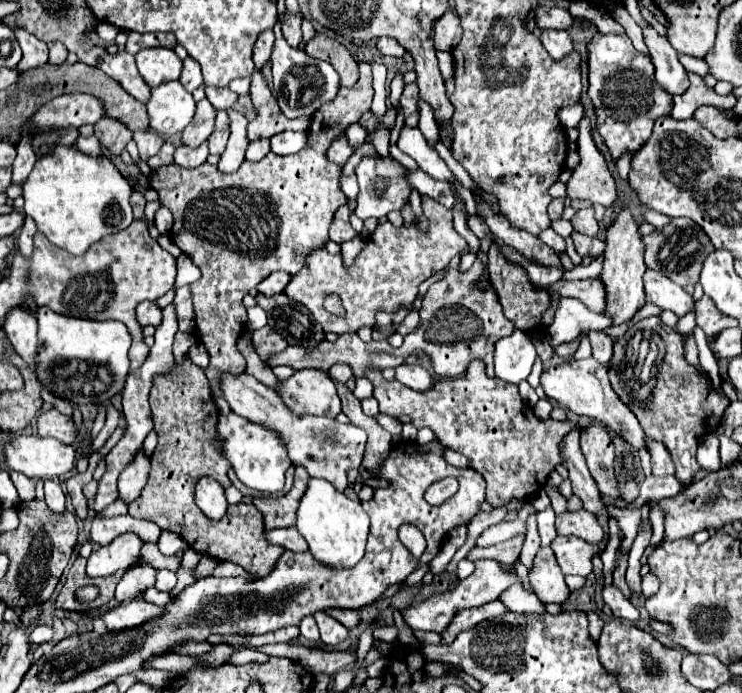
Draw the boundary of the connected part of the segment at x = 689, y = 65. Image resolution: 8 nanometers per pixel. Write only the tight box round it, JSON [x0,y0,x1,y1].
[679,54,709,77]

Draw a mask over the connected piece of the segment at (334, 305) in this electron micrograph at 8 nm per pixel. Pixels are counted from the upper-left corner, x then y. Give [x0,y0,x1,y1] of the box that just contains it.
[324,295,344,315]

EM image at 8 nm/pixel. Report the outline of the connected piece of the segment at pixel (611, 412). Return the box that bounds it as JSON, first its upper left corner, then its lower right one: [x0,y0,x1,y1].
[540,357,646,449]

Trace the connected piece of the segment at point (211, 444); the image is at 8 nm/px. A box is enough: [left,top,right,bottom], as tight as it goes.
[130,359,284,577]

